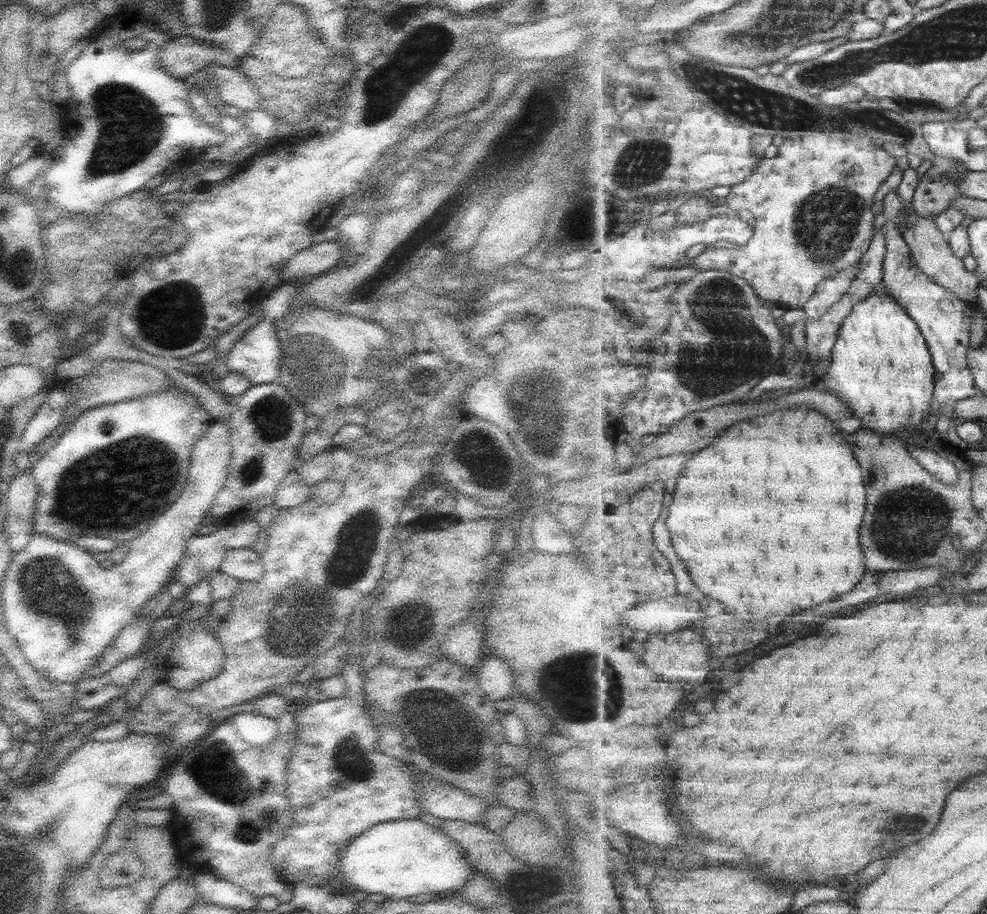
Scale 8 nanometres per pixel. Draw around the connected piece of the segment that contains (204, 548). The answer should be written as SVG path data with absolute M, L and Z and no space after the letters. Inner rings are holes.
M244 519L240 523L232 523L232 525L222 527L206 535L193 535L188 540L184 557L178 566L178 572L176 572L175 580L186 586L187 590L196 588L212 570L217 570L221 567L221 557L226 554L227 550L233 548L252 548L260 540L259 534L260 526L256 519Z

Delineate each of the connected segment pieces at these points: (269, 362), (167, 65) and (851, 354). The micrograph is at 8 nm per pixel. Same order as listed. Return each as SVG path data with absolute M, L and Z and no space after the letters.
M263 314L263 319L252 329L250 328L226 356L229 370L244 374L252 386L270 384L270 382L278 380L280 376L283 351L278 339L276 320L272 314L270 316Z
M186 34L166 42L158 57L164 69L179 80L203 70L212 62L239 69L241 65L237 60L242 59L242 56L232 54L226 47L210 45L206 41L200 41Z
M884 284L876 288L873 296L862 300L857 306L854 306L853 310L852 314L850 314L850 316L846 318L846 321L844 321L838 343L833 351L833 360L824 371L826 389L840 395L841 398L844 398L847 401L847 404L850 402L849 406L851 406L851 408L854 406L853 410L856 410L856 414L858 414L856 417L858 419L862 418L860 421L863 424L863 428L870 427L878 433L890 436L896 432L902 432L902 430L906 430L906 428L910 426L916 429L920 435L925 434L925 436L928 436L932 441L941 440L942 438L938 438L928 432L923 432L918 428L919 422L922 422L923 420L928 420L929 422L931 422L931 420L933 421L931 407L935 403L937 384L937 367L934 364L933 351L927 342L925 335L922 333L918 321L910 315L910 311L906 310L904 306L901 306L901 303L887 290L887 287Z

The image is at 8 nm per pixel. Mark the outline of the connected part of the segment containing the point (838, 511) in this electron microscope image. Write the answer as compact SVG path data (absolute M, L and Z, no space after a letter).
M804 406L800 410L796 408L796 412L794 410L776 412L764 418L754 418L754 420L745 421L744 424L732 426L732 430L726 432L726 436L718 438L720 440L718 444L714 442L710 448L704 448L696 453L696 456L692 456L692 460L686 462L684 474L680 476L677 483L678 490L674 491L676 496L673 493L674 510L668 518L668 528L674 536L674 548L684 560L684 564L688 566L693 582L696 582L701 591L706 596L722 602L726 610L738 616L740 620L762 620L762 618L774 618L774 616L788 618L788 616L802 614L824 602L838 600L842 594L852 592L868 572L866 553L860 542L860 530L864 524L864 516L868 512L866 510L869 504L868 482L865 480L861 462L858 462L852 450L852 445L844 440L844 434L834 426L837 426L837 423Z

